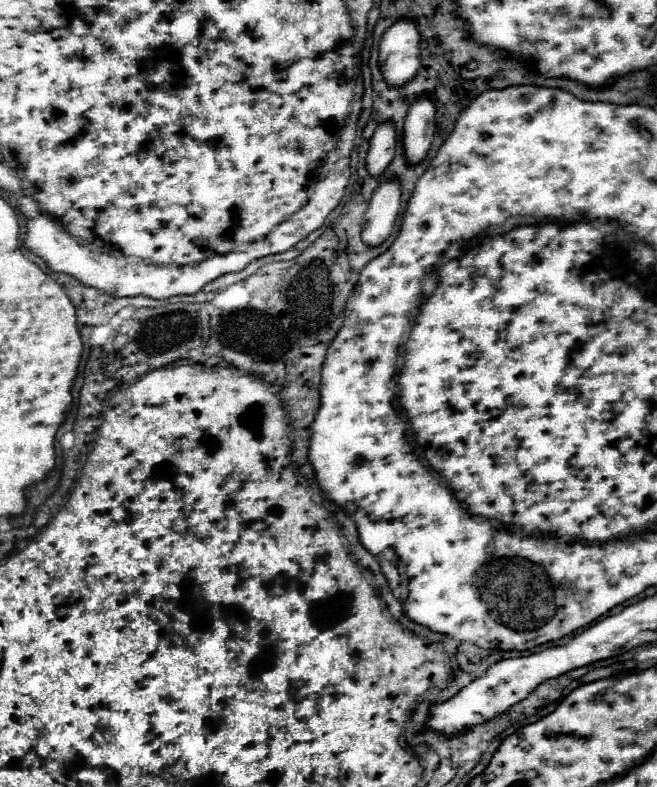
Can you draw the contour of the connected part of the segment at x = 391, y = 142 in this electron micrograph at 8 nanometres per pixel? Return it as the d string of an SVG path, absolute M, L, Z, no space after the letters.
M385 122L375 130L371 138L371 146L367 152L367 172L373 178L379 178L393 160L393 154L395 154L395 128L391 122Z

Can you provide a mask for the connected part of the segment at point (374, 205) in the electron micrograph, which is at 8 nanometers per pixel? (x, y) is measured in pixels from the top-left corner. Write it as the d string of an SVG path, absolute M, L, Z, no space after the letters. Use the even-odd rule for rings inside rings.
M397 180L381 182L369 202L369 210L365 214L365 226L361 232L361 240L367 246L371 248L381 246L389 238L399 214L399 204L401 204L401 190Z

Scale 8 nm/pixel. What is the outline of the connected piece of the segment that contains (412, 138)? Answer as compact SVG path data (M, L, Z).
M427 96L417 98L405 118L403 150L409 166L417 166L429 152L435 134L435 106Z

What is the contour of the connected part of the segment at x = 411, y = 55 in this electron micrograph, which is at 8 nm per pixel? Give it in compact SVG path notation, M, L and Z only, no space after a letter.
M397 20L397 24L383 34L379 44L379 68L383 80L393 88L405 86L413 80L421 68L415 24L409 24L409 20Z

